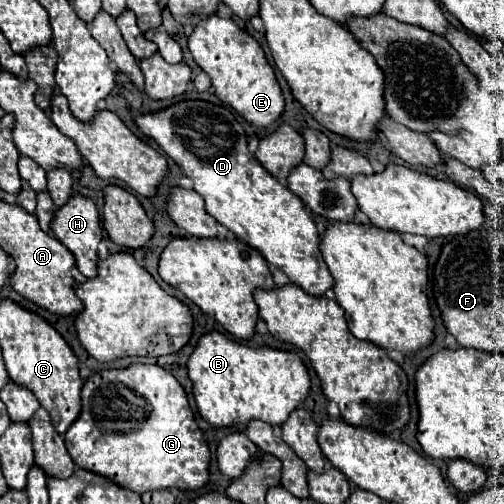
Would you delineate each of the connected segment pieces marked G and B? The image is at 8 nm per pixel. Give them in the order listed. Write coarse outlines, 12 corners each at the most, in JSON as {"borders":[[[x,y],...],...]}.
{"borders":[[[156,364],[92,374],[64,444],[138,494],[208,482],[186,392]],[[206,332],[188,360],[212,426],[282,424],[310,378],[292,350]]]}

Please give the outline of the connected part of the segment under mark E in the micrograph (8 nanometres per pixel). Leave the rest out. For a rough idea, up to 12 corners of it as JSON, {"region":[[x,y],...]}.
{"region":[[232,18],[188,36],[216,96],[264,128],[282,90],[264,50]]}

